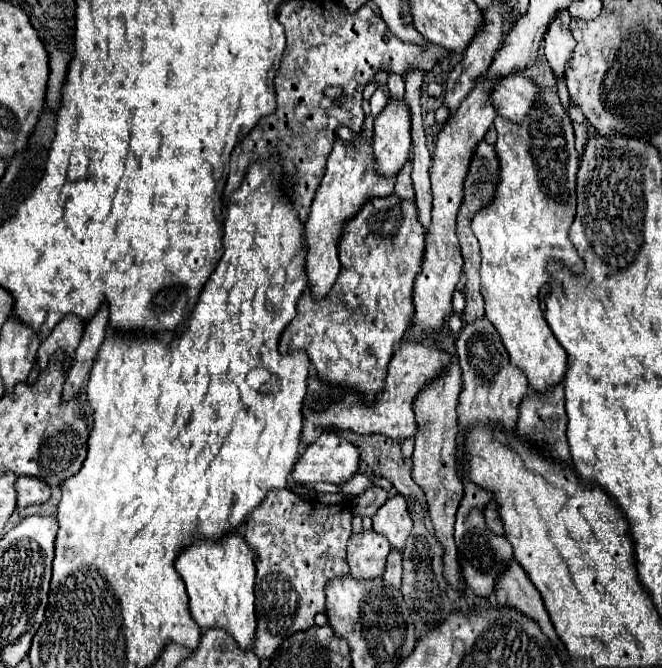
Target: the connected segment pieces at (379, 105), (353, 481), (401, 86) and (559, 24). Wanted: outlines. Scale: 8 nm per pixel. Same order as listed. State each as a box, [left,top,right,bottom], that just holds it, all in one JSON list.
[[371,89,389,117],[343,473,375,495],[389,75,405,99],[545,11,575,81]]

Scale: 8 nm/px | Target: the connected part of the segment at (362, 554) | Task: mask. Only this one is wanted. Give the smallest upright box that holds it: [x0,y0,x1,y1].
[347,531,391,581]

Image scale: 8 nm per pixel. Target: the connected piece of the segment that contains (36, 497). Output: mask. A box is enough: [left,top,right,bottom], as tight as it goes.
[15,477,51,507]

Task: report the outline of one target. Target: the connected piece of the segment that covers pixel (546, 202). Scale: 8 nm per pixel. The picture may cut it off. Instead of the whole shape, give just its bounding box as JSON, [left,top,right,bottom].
[471,87,585,395]

